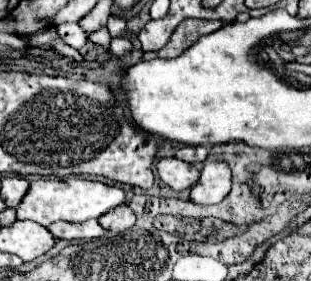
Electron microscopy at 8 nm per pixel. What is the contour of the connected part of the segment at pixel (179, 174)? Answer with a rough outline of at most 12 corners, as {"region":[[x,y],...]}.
{"region":[[179,158],[157,162],[159,178],[173,190],[191,188],[201,172]]}

